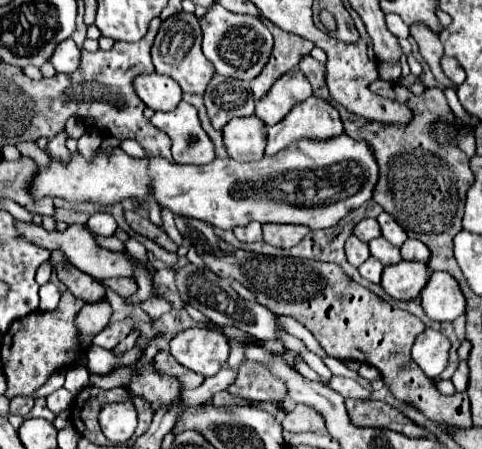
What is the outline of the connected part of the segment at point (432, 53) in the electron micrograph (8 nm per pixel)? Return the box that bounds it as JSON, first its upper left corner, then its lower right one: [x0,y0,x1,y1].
[410,23,454,87]

